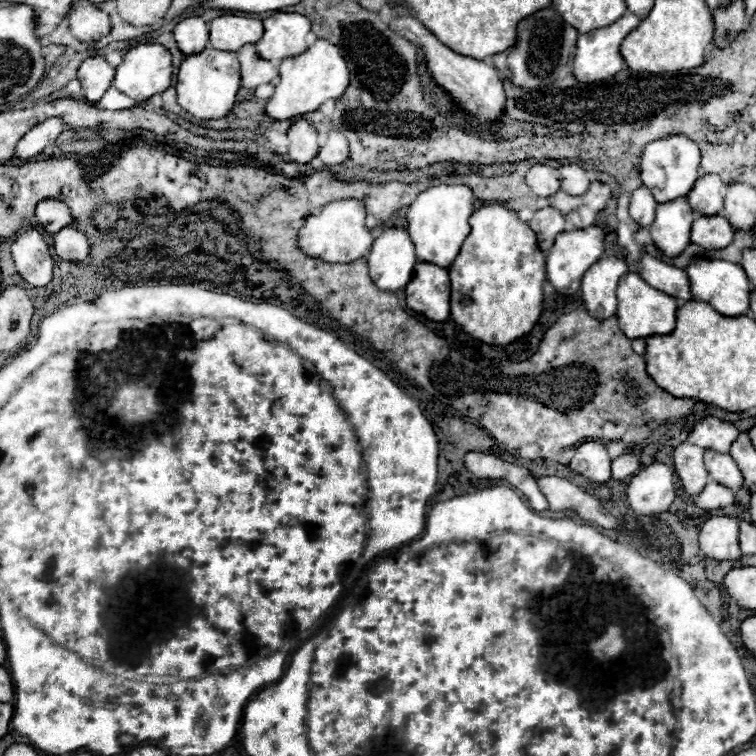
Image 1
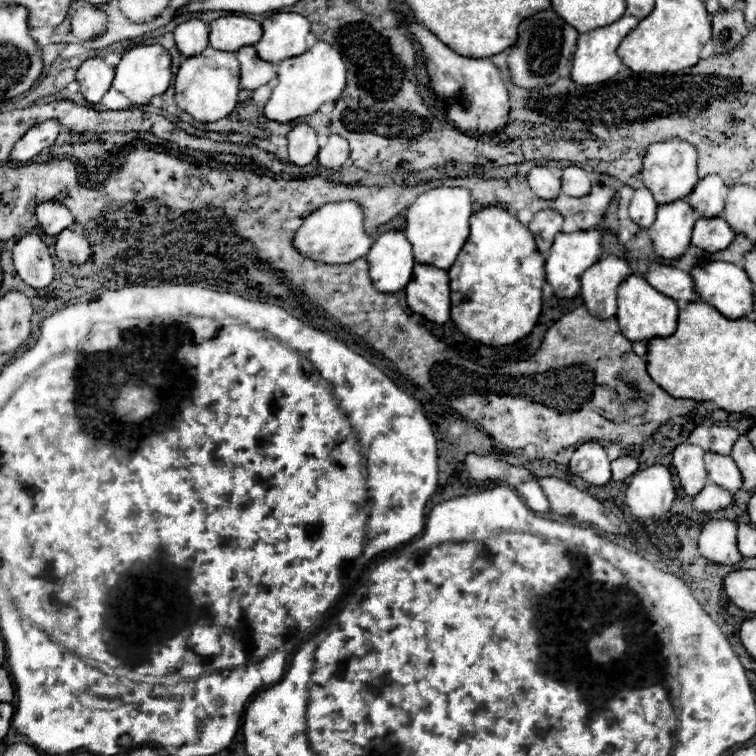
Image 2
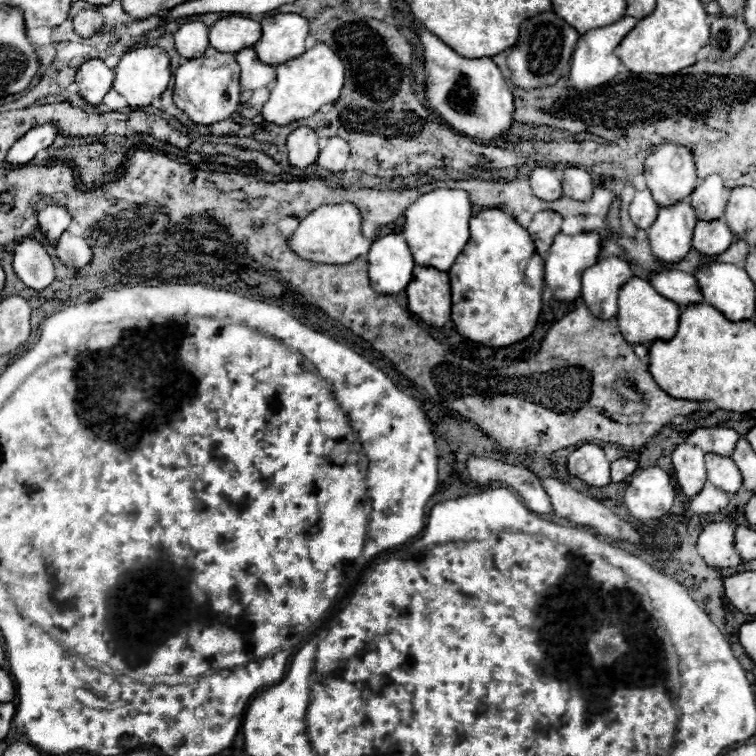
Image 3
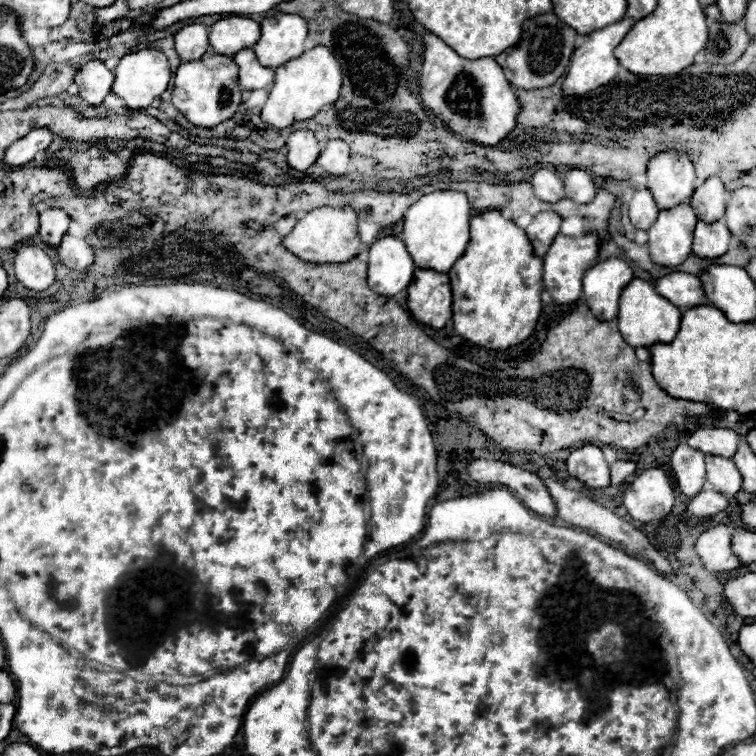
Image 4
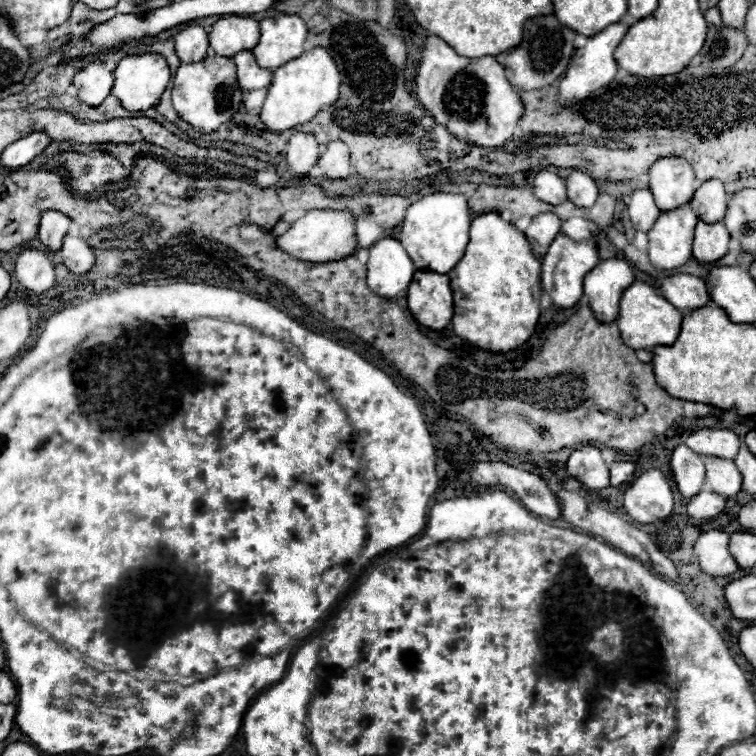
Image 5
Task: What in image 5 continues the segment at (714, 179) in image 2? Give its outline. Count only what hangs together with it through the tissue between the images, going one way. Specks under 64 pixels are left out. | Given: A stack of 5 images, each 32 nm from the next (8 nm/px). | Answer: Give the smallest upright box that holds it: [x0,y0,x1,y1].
[690,178,730,222]

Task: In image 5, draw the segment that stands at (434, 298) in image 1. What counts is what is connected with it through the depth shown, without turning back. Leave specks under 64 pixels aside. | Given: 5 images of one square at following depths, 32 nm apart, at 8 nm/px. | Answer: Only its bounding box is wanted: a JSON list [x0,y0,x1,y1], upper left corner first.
[408,270,454,330]

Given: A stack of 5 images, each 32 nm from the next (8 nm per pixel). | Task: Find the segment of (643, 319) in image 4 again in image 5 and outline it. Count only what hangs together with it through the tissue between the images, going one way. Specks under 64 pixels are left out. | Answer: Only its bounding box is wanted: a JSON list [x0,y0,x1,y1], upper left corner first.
[616,280,682,350]

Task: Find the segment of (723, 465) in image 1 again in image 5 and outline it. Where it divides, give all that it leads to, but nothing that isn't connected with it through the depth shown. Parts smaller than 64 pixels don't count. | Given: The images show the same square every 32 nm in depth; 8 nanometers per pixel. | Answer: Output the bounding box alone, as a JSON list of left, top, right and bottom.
[706,458,742,498]

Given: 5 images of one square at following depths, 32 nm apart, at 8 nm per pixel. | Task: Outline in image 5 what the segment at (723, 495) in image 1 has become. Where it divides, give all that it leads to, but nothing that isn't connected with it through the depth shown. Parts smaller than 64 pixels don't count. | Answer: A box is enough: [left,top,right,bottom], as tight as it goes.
[686,490,726,520]

